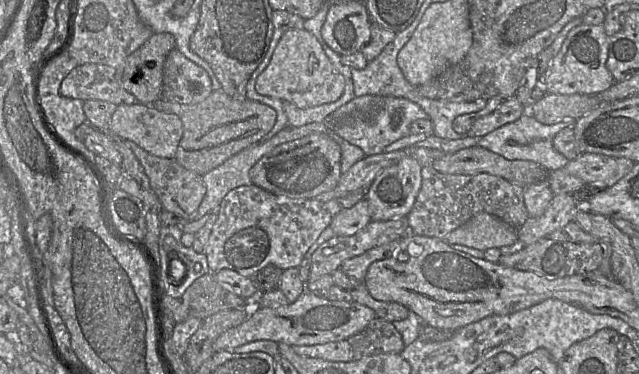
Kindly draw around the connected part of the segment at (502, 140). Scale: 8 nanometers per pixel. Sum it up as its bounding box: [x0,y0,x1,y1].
[478,110,576,172]

